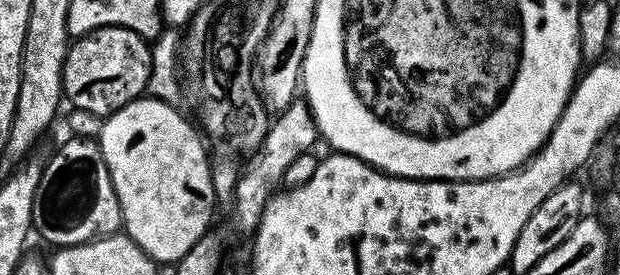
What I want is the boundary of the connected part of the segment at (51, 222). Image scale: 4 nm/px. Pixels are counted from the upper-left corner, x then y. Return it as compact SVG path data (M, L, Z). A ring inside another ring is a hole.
M68 137L64 144L56 151L56 156L52 160L48 159L44 164L44 171L41 173L41 180L38 181L37 191L35 199L33 201L32 211L32 227L35 234L40 234L42 238L48 243L53 243L53 248L59 249L61 247L76 247L79 243L91 243L94 239L99 239L105 235L114 235L121 230L122 220L120 218L120 206L118 205L118 197L114 193L114 185L112 184L112 178L108 172L108 166L106 161L102 157L100 152L99 142L93 141L88 137Z

